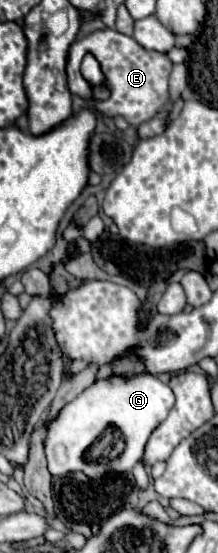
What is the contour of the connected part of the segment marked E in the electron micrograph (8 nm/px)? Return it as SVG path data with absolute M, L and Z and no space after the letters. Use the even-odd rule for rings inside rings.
M114 28L96 30L84 36L82 40L74 42L70 46L70 56L68 56L68 66L66 66L68 88L72 94L80 96L82 100L90 104L92 104L92 84L88 84L84 76L80 76L80 64L88 52L92 52L96 60L100 60L100 68L106 78L104 84L108 84L108 92L110 92L108 100L96 100L96 110L100 114L110 116L110 118L124 116L134 128L138 128L140 124L144 124L144 120L150 120L152 116L156 116L156 112L160 112L160 108L164 108L166 84L172 72L172 62L164 52L144 52L144 48L140 48L140 44L132 40L132 36L124 36L122 32Z

